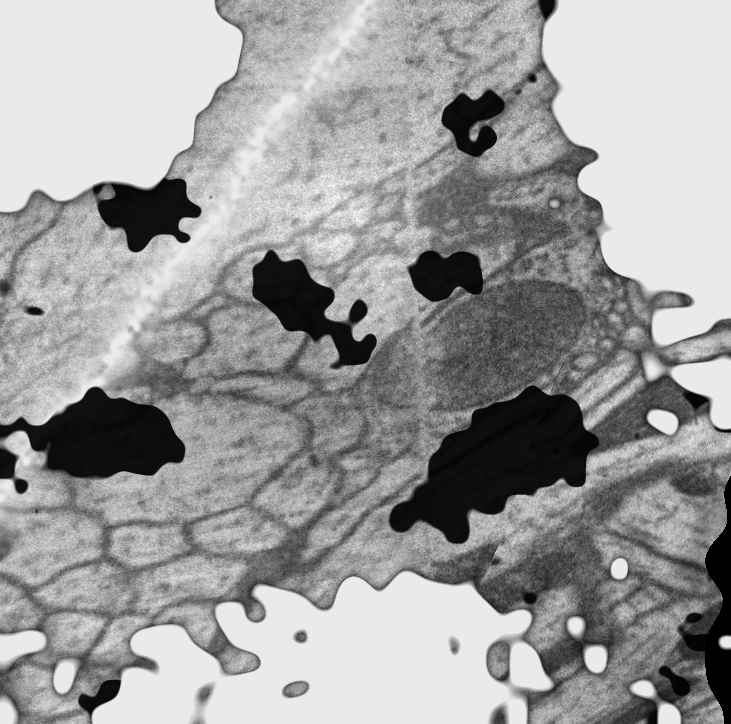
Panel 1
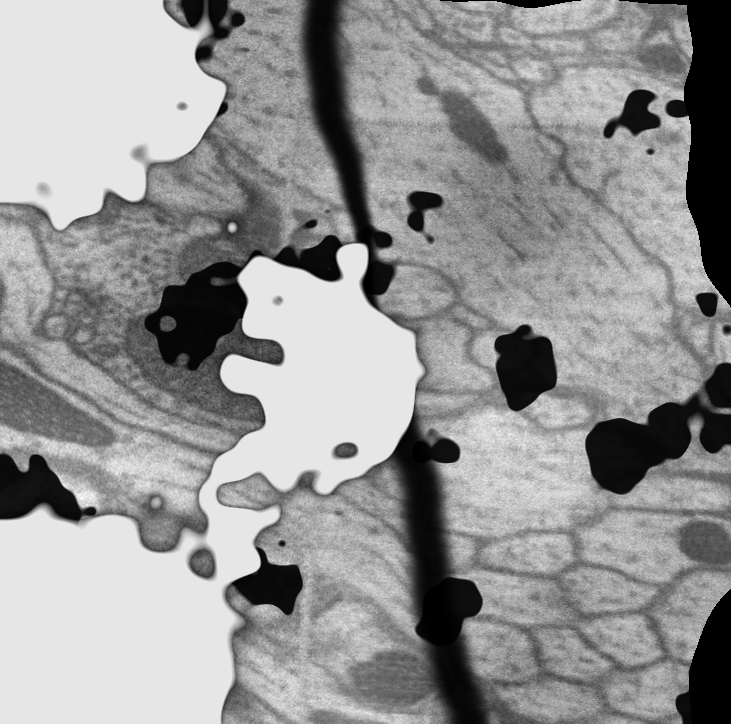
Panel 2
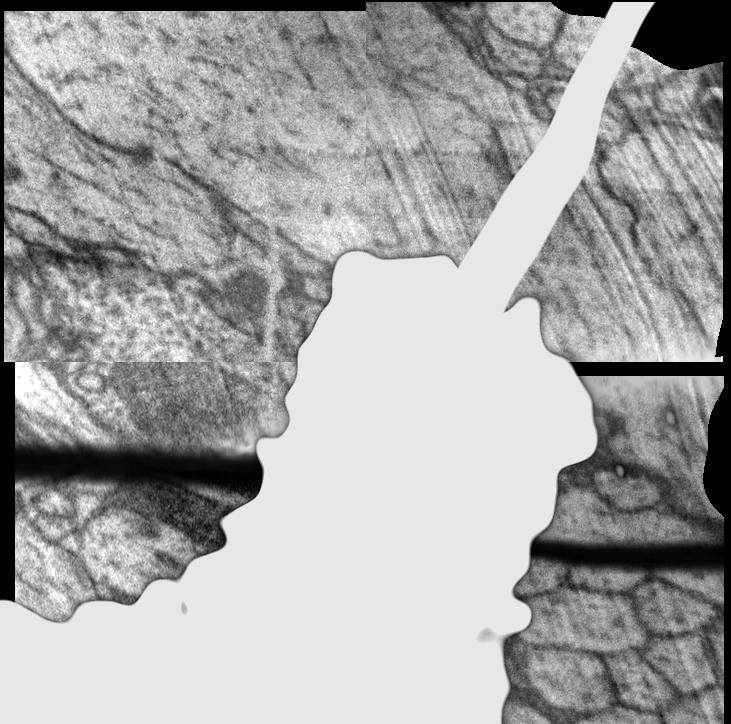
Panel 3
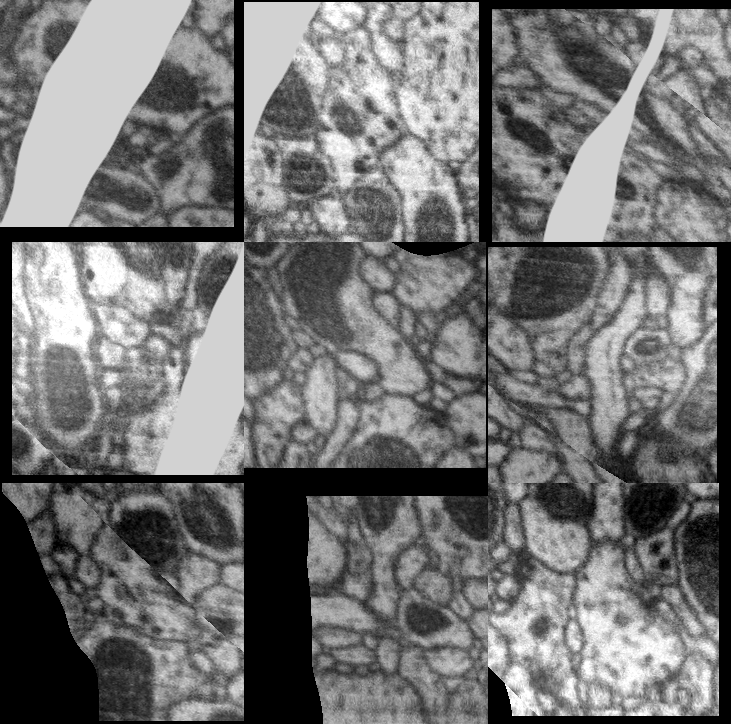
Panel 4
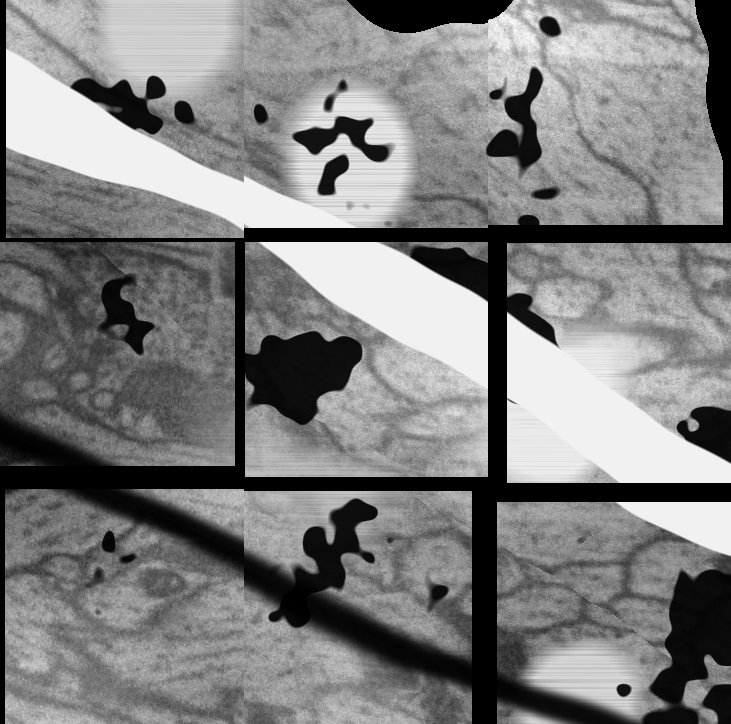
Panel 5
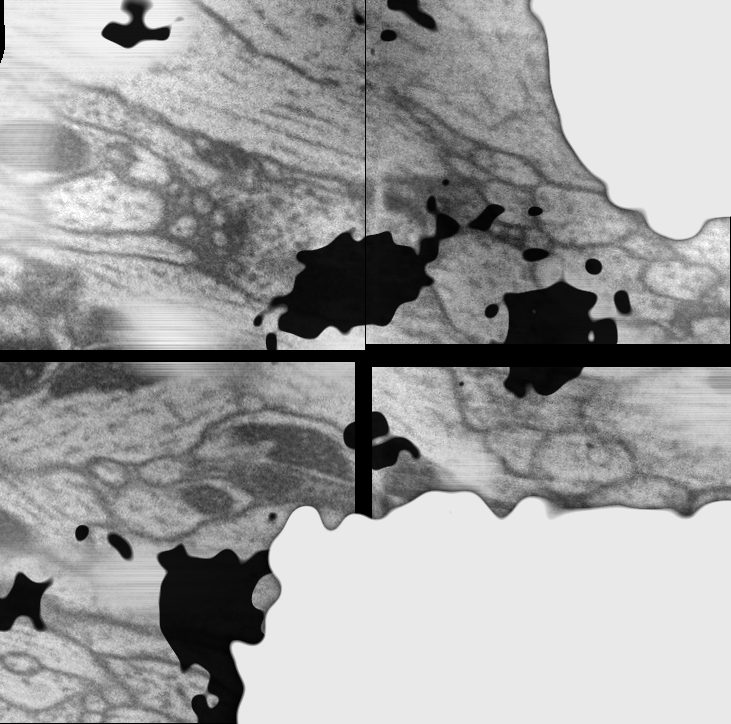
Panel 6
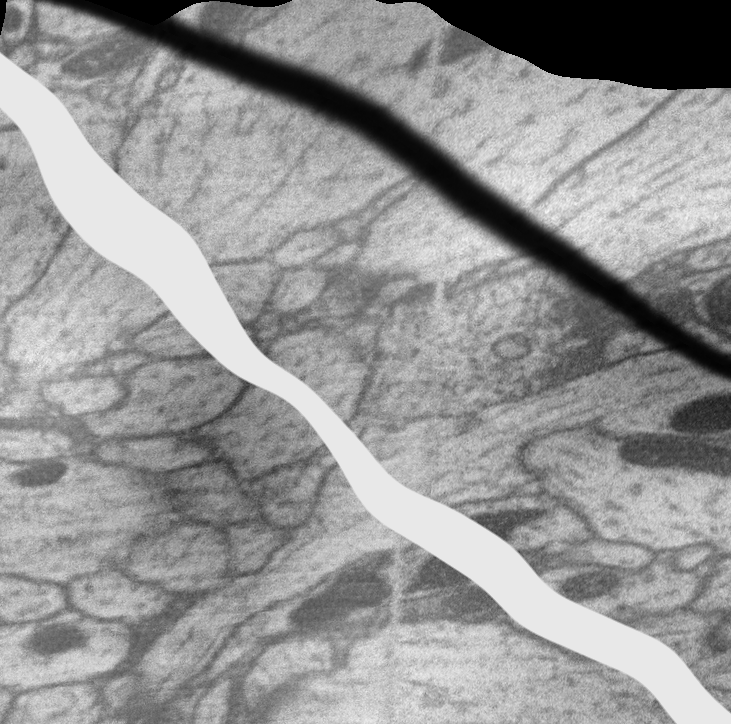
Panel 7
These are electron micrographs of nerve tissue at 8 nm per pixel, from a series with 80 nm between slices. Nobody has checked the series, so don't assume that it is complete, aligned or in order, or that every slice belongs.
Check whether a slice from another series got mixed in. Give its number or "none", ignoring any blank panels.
4

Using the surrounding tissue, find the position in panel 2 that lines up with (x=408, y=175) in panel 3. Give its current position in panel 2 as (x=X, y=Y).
(x=373, y=144)

